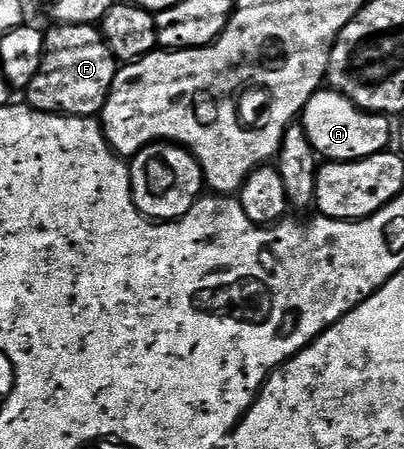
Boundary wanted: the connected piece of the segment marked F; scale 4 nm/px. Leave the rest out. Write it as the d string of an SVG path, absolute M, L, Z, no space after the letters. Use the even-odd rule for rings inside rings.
M66 23L49 28L44 36L42 65L34 81L30 81L26 88L27 106L51 115L99 116L118 70L118 61L112 56L110 45L104 40L103 30L96 25Z

